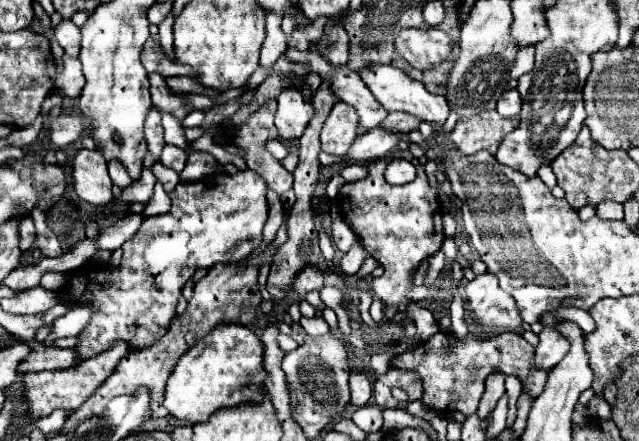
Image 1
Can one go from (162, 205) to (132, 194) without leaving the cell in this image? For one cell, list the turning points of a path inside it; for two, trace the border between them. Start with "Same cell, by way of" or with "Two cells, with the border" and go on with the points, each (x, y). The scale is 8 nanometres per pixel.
Two cells, with the border (145, 204), (153, 197), (154, 187), (158, 181)

